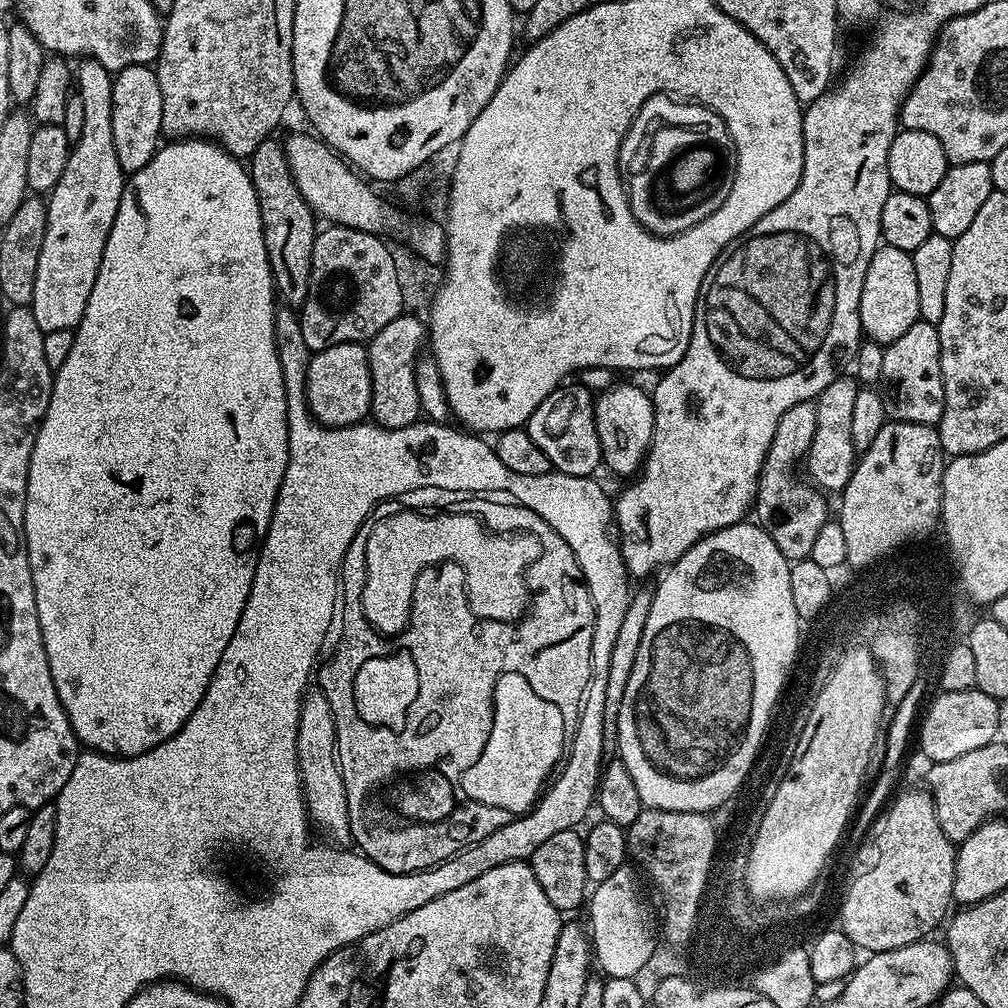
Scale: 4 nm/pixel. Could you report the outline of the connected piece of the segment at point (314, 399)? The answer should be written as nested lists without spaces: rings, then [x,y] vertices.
[[[342,342],[338,346],[312,353],[312,361],[306,370],[306,396],[313,416],[328,428],[345,428],[351,424],[365,423],[372,411],[372,383],[367,347],[360,342]]]

